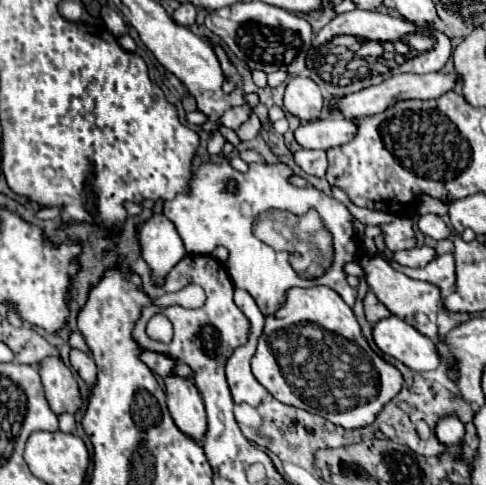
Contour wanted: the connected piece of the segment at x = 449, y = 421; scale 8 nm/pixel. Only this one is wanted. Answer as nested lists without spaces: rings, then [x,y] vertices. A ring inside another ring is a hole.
[[[448,414],[448,416],[442,416],[438,422],[436,422],[436,428],[434,428],[434,436],[440,444],[448,446],[454,454],[456,454],[456,460],[460,450],[462,450],[462,438],[466,434],[466,428],[464,424],[460,422],[460,418],[456,414]]]

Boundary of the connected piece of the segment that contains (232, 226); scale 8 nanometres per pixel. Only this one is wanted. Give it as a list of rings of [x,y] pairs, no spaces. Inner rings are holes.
[[[202,162],[190,182],[190,192],[178,194],[174,200],[164,202],[164,216],[174,224],[188,254],[210,254],[216,246],[228,248],[230,258],[226,262],[226,270],[228,270],[234,286],[248,290],[252,294],[252,298],[256,300],[258,308],[262,310],[262,314],[272,316],[286,302],[286,292],[290,288],[294,288],[294,286],[312,288],[314,282],[302,282],[302,278],[298,274],[294,274],[294,270],[288,262],[290,256],[286,252],[276,252],[268,244],[258,242],[254,238],[254,234],[252,234],[254,216],[258,216],[260,212],[266,212],[270,208],[288,210],[292,214],[306,214],[306,210],[310,210],[314,206],[334,236],[334,252],[336,252],[334,266],[330,266],[330,270],[322,278],[318,278],[318,282],[324,286],[330,286],[332,290],[338,290],[338,294],[344,298],[344,302],[353,308],[356,301],[356,290],[350,288],[346,282],[344,264],[348,260],[360,260],[364,256],[362,244],[352,228],[354,216],[350,214],[348,206],[344,206],[336,198],[324,194],[322,190],[314,188],[312,184],[308,184],[304,188],[294,186],[290,182],[292,174],[294,174],[292,168],[282,162],[276,162],[276,164],[248,162],[246,172],[238,172],[238,170],[230,168],[230,164],[226,164],[226,162]],[[230,178],[234,178],[238,182],[236,192],[224,190],[224,182]]]

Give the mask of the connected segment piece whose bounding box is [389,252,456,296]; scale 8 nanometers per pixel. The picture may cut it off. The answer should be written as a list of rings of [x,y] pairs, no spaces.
[[[452,252],[438,256],[434,262],[430,262],[430,266],[424,266],[424,268],[408,268],[408,266],[401,266],[393,260],[389,261],[389,263],[393,268],[404,272],[410,278],[434,282],[442,290],[444,296],[454,292],[454,286],[456,286],[456,262],[454,262]]]

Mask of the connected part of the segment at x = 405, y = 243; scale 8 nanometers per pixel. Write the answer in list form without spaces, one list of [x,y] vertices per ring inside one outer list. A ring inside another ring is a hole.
[[[396,216],[390,224],[384,226],[384,238],[386,238],[388,250],[392,250],[392,252],[414,248],[416,246],[416,234],[414,234],[412,220]]]

